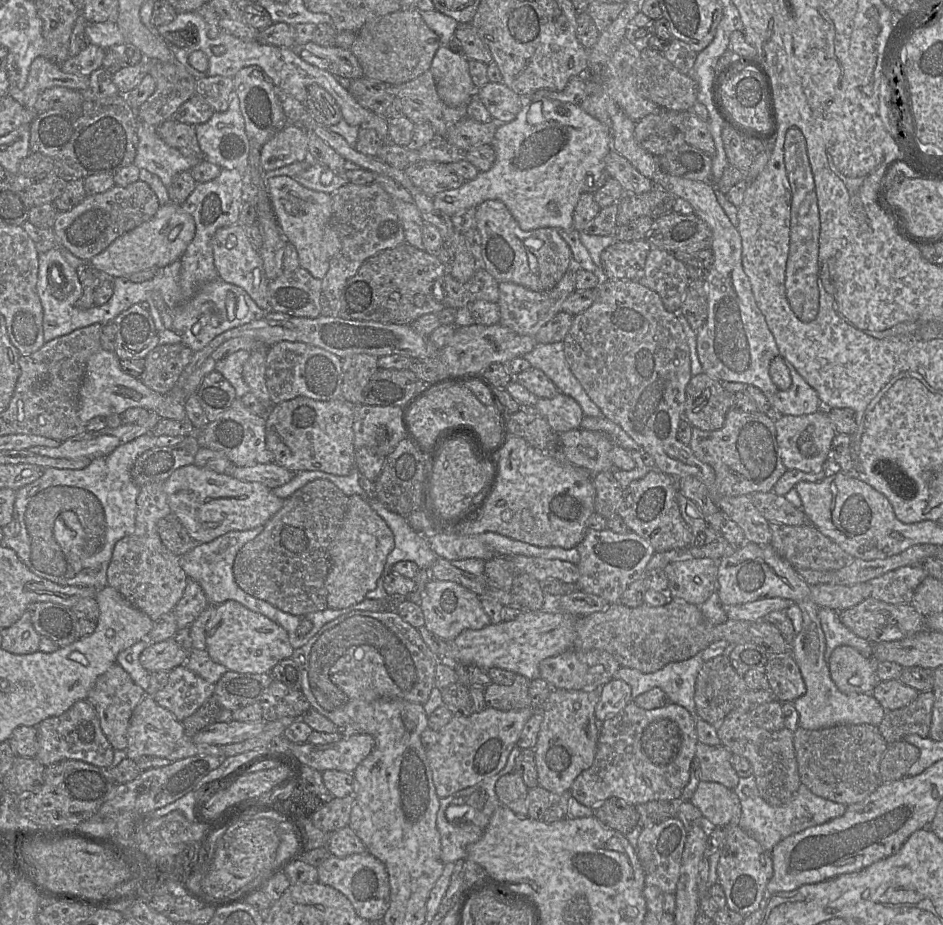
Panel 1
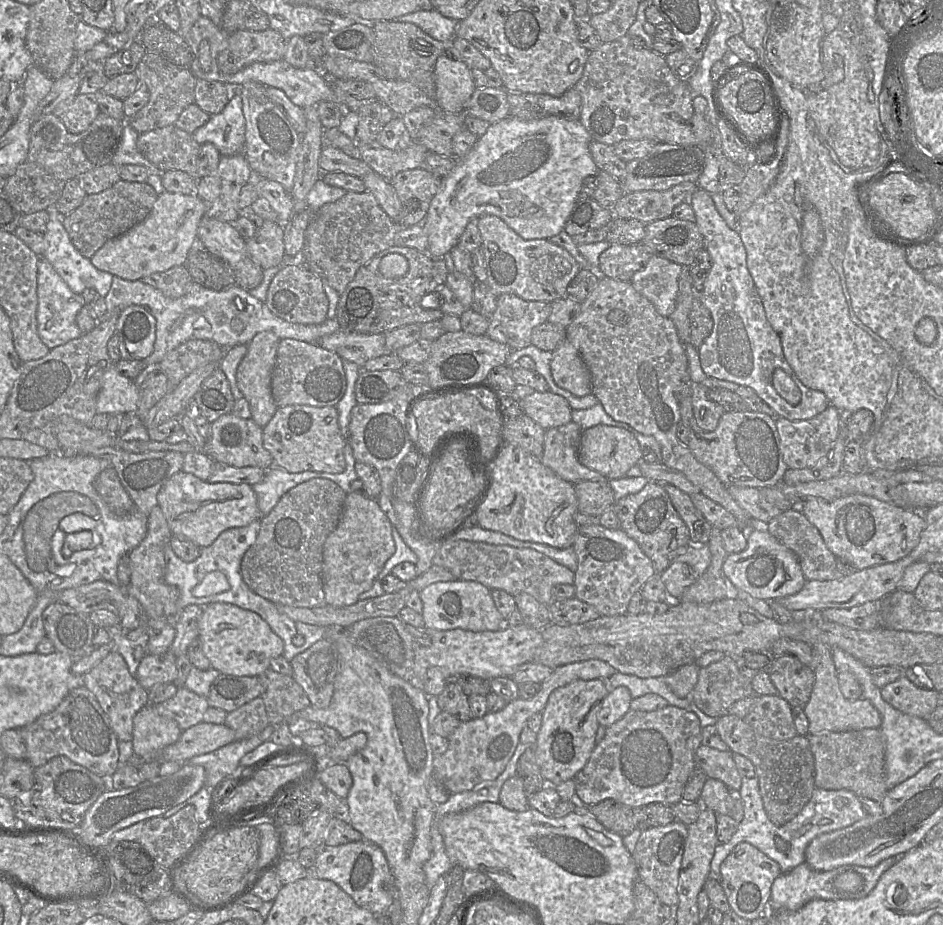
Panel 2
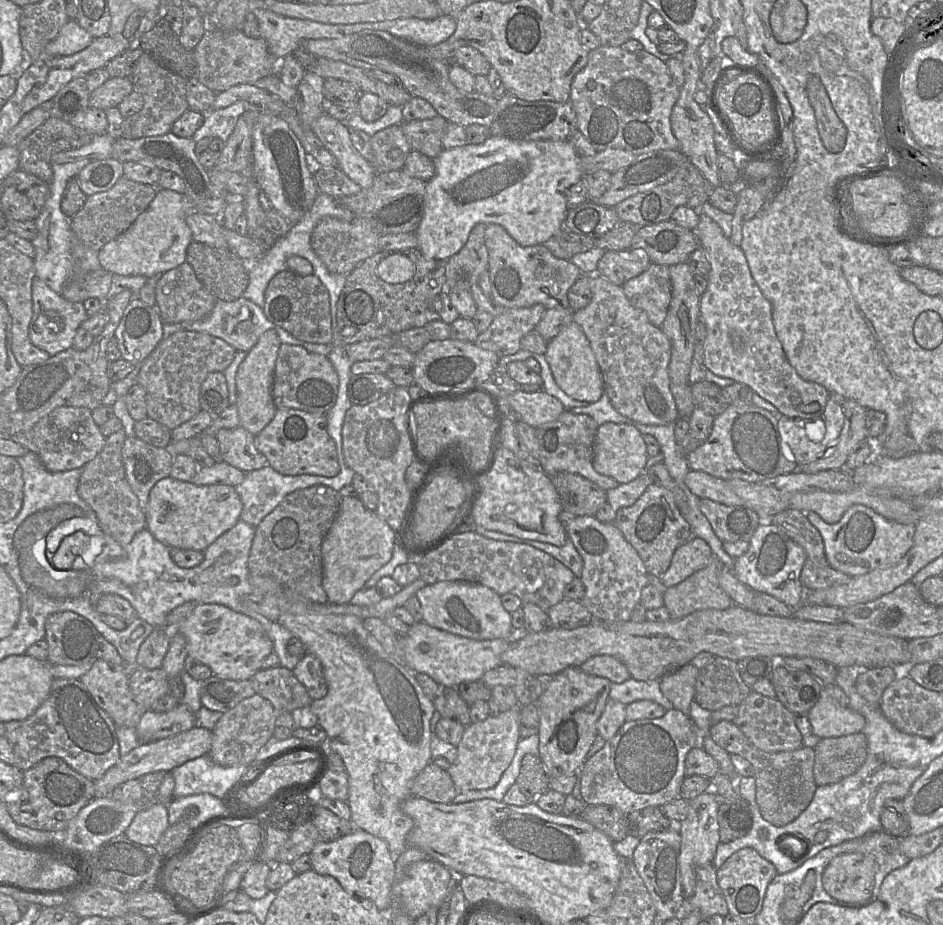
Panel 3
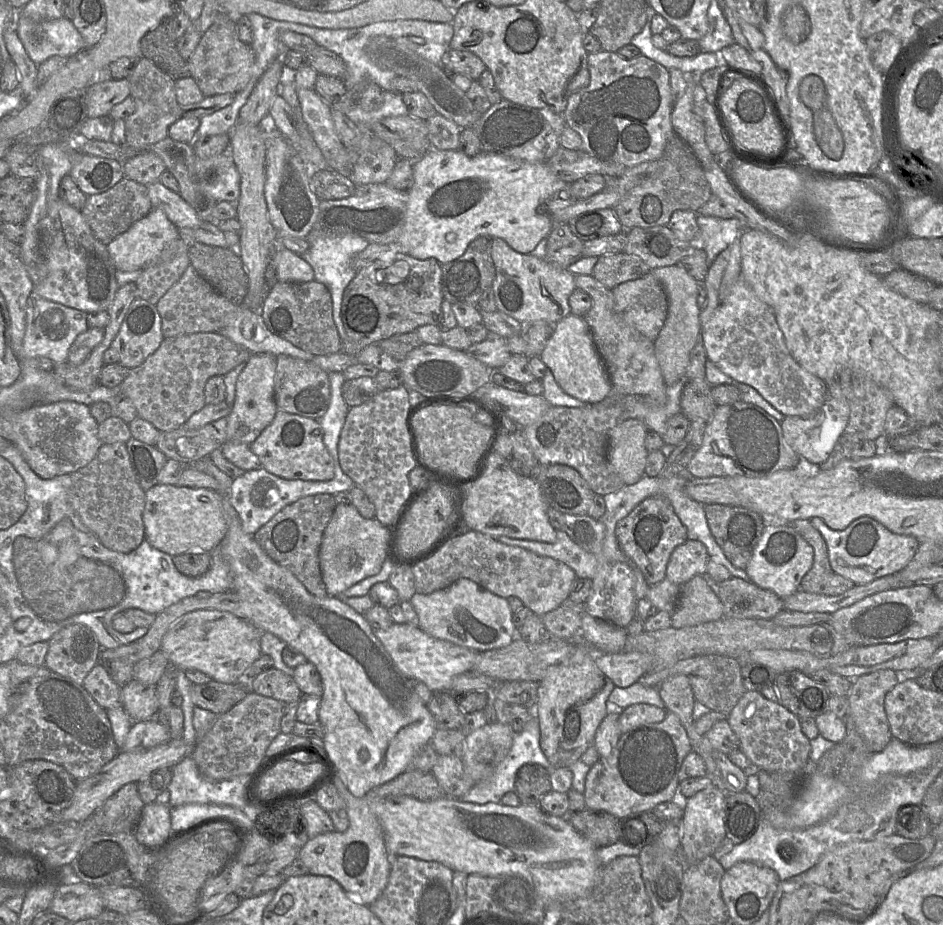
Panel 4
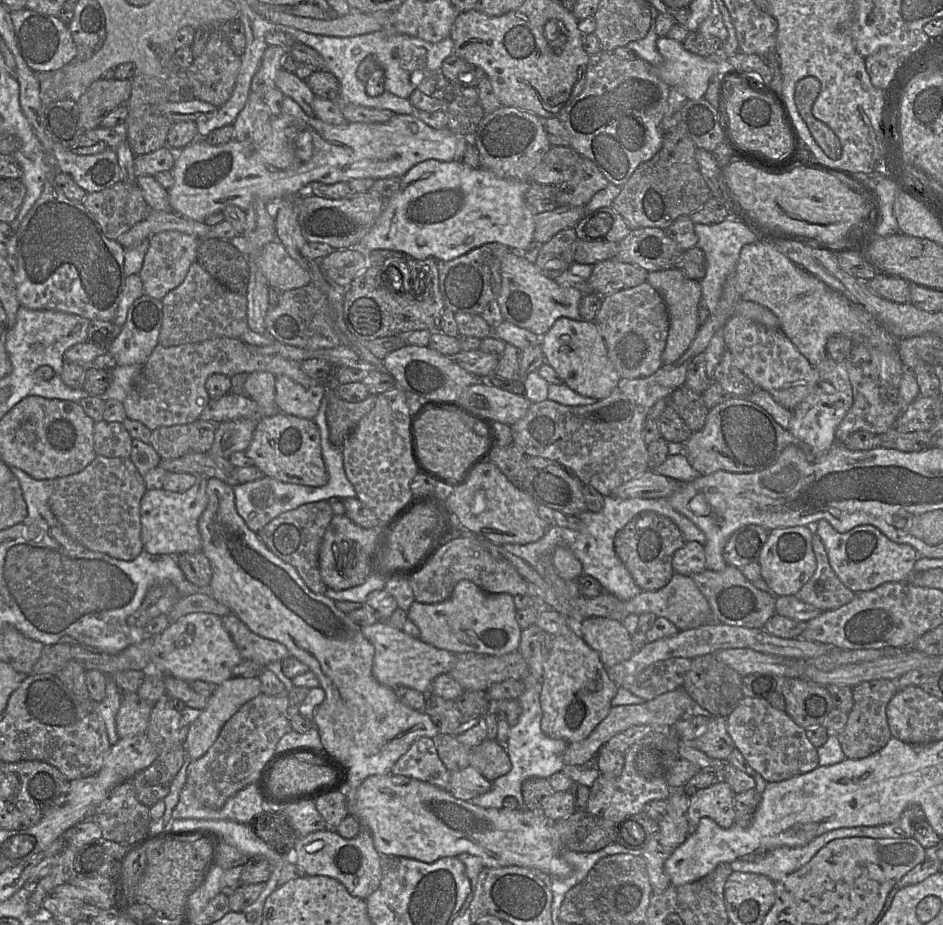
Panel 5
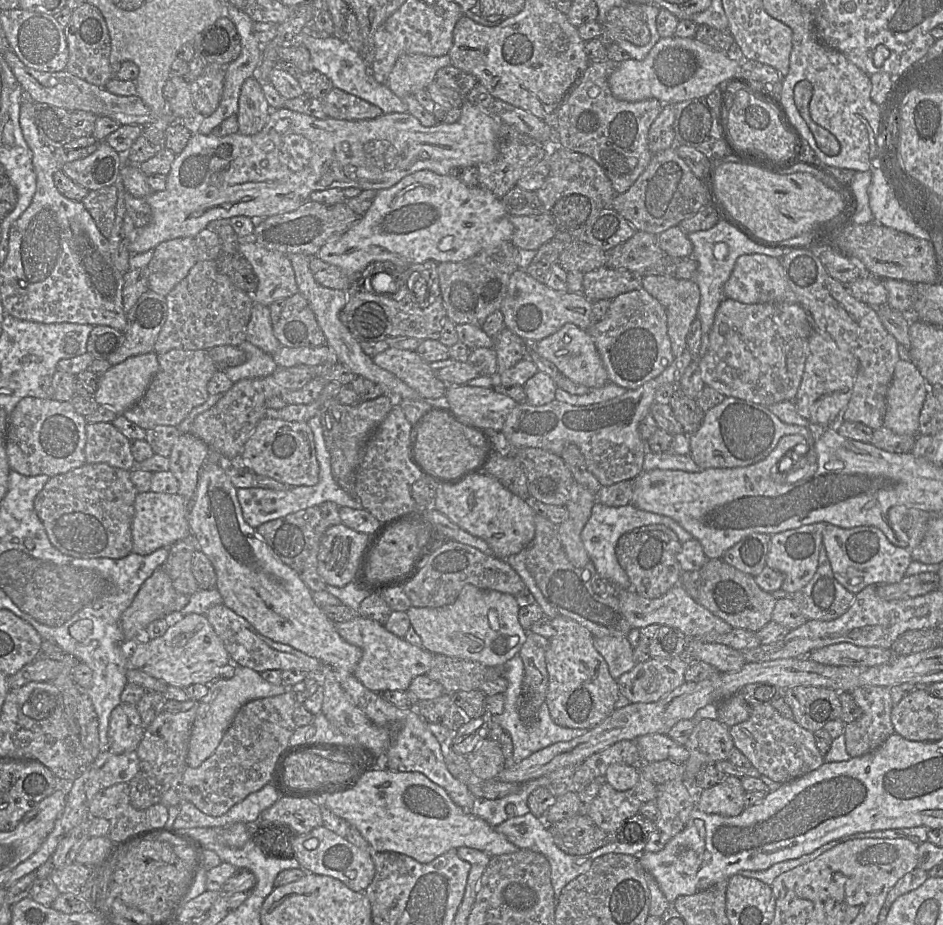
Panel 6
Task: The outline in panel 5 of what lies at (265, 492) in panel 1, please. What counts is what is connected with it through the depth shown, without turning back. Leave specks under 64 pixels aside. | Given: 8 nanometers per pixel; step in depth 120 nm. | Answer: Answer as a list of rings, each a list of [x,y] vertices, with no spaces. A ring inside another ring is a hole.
[[[198,476],[196,483],[185,492],[164,489],[147,490],[140,501],[141,541],[150,554],[179,556],[202,551],[198,521],[208,503],[206,493],[209,478]]]

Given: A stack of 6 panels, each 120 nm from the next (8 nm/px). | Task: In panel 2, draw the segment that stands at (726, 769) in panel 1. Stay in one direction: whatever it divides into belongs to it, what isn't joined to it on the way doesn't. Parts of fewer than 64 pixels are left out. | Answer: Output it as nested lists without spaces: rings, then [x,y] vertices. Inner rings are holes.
[[[700,745],[695,753],[695,766],[702,769],[707,778],[723,782],[732,792],[737,792],[741,787],[740,775],[734,759],[733,752]]]

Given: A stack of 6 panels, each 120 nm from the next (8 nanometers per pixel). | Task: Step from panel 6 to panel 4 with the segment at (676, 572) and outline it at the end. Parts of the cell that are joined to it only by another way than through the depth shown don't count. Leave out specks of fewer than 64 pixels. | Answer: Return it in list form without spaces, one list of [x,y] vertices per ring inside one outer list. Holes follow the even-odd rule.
[[[655,495],[644,499],[623,519],[615,529],[619,547],[642,572],[652,586],[666,578],[666,569],[673,550],[688,540],[687,528],[674,512],[669,499]]]

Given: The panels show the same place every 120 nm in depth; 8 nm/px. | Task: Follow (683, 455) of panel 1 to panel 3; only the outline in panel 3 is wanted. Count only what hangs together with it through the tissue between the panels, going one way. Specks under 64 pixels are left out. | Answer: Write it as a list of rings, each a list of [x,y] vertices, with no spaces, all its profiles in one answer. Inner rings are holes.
[[[598,274],[590,275],[590,286],[592,290],[592,299],[590,303],[574,312],[573,321],[577,323],[587,336],[590,346],[595,354],[596,360],[600,367],[600,371],[602,374],[602,378],[604,381],[604,391],[608,395],[611,404],[613,407],[622,415],[642,424],[646,425],[667,425],[672,422],[675,422],[679,419],[679,412],[675,403],[675,399],[671,393],[670,389],[670,378],[668,373],[668,366],[671,358],[671,342],[663,332],[661,327],[654,326],[650,321],[645,311],[640,310],[632,306],[629,302],[628,298],[626,297],[623,287],[613,284],[612,282],[608,281],[607,279],[603,278]]]

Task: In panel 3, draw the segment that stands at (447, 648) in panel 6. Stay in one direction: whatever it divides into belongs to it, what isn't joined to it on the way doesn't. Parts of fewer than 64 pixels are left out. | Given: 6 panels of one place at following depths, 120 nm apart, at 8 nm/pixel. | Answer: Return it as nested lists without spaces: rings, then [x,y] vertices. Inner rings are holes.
[[[442,581],[442,582],[437,582],[431,585],[424,586],[423,588],[417,591],[415,596],[417,597],[421,605],[422,622],[424,622],[425,624],[431,627],[434,627],[434,628],[437,628],[437,629],[440,629],[455,635],[459,635],[462,637],[475,639],[475,640],[492,640],[492,639],[500,638],[500,639],[507,640],[509,643],[516,641],[515,639],[513,639],[513,633],[512,633],[513,627],[511,624],[511,614],[503,607],[500,595],[498,595],[496,592],[494,592],[494,590],[492,590],[491,588],[487,586],[468,582],[468,581]]]

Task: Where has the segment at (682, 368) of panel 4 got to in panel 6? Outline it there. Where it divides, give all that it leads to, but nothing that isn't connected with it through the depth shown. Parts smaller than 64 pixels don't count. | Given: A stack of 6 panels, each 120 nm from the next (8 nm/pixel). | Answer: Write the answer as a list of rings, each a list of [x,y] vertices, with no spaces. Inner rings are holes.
[[[662,274],[643,277],[642,288],[665,308],[672,353],[675,358],[681,356],[687,348],[690,326],[697,318],[700,303],[698,285],[692,280]]]

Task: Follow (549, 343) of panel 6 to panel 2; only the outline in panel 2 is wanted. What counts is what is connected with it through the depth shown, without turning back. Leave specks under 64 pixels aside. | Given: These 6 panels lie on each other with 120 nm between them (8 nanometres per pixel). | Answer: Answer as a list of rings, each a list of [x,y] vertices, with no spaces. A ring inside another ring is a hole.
[[[564,340],[554,351],[550,363],[557,386],[577,397],[592,393],[591,374],[578,350]]]

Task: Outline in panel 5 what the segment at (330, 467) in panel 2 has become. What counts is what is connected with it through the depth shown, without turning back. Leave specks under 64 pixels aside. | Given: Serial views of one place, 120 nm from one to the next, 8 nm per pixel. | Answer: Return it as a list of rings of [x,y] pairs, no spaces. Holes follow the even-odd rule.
[[[282,412],[262,418],[257,422],[253,439],[245,454],[265,476],[284,483],[322,487],[329,481],[322,458],[319,429],[313,420]]]

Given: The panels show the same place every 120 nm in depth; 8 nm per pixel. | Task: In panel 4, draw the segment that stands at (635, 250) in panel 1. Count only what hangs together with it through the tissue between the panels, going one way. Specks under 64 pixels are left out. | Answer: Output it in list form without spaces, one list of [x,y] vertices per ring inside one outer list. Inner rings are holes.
[[[623,251],[599,257],[592,276],[612,290],[622,283],[643,278],[650,270],[641,258]]]

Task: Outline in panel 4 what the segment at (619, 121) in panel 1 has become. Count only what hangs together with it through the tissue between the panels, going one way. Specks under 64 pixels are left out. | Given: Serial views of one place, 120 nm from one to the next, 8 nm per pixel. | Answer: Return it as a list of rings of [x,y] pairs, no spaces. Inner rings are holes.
[[[741,277],[737,280],[737,282],[731,287],[730,293],[728,296],[724,299],[722,304],[719,306],[719,308],[716,310],[716,312],[713,314],[711,319],[705,324],[701,325],[701,340],[703,341],[706,354],[707,354],[707,360],[713,362],[723,373],[730,376],[734,379],[734,382],[744,383],[751,387],[753,387],[755,390],[757,390],[771,405],[773,405],[779,412],[781,412],[783,415],[787,416],[810,416],[818,412],[821,407],[824,404],[825,398],[826,398],[826,391],[827,391],[827,383],[820,379],[819,377],[811,374],[807,370],[805,370],[791,355],[789,352],[784,335],[779,328],[775,314],[771,307],[763,302],[752,290],[752,288],[744,281],[744,279]]]

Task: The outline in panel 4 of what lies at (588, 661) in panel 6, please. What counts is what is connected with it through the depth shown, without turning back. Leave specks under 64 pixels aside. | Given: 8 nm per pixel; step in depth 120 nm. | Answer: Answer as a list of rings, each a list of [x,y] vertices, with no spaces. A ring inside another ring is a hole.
[[[581,632],[568,641],[575,645],[574,653],[567,660],[551,666],[546,671],[545,676],[539,682],[535,706],[540,727],[540,747],[553,768],[569,767],[581,758],[591,744],[594,744],[596,731],[611,708],[608,704],[608,697],[615,687],[612,680],[595,663],[595,656],[602,652],[590,646],[581,637]]]

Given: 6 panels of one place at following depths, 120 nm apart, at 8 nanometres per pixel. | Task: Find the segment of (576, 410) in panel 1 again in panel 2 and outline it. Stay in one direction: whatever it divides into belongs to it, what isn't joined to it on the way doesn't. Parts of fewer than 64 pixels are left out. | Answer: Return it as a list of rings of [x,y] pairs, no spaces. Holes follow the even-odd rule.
[[[535,391],[519,400],[524,414],[538,423],[543,429],[565,425],[572,421],[572,408],[561,395]]]

